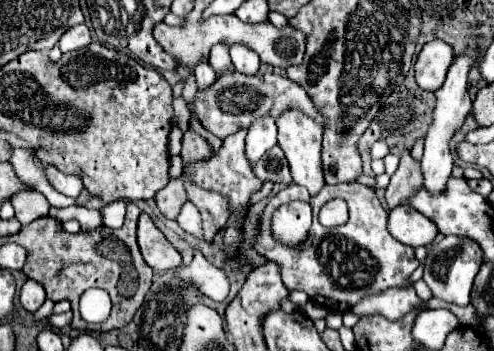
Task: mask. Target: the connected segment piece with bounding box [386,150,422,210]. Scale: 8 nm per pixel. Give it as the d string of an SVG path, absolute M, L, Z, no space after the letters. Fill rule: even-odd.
M404 150L404 154L400 156L400 166L394 172L388 188L386 188L386 204L388 208L396 208L404 202L408 202L410 196L414 196L414 192L418 192L418 188L422 188L422 172L420 172L420 162L412 160L410 152Z

